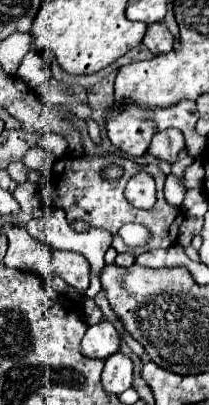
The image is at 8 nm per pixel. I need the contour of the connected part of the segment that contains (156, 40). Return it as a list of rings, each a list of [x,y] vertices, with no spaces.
[[[163,21],[147,25],[147,33],[143,37],[143,43],[151,49],[151,53],[159,55],[159,53],[167,53],[173,49],[173,41],[175,37],[171,35],[171,31],[167,29],[167,25]]]

